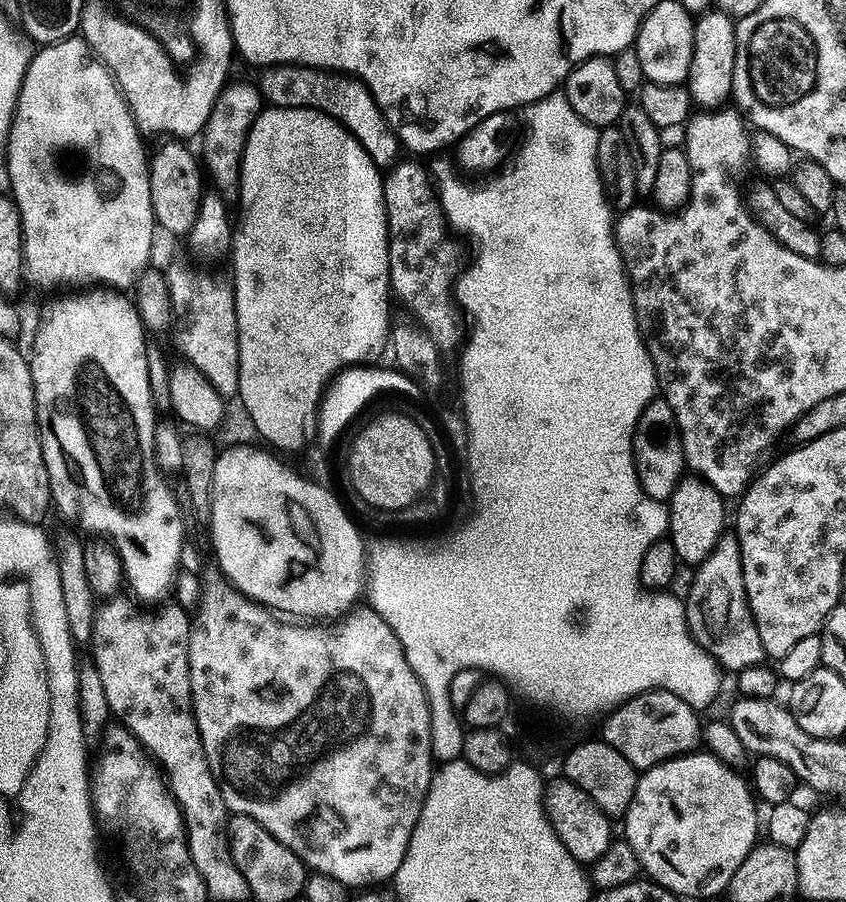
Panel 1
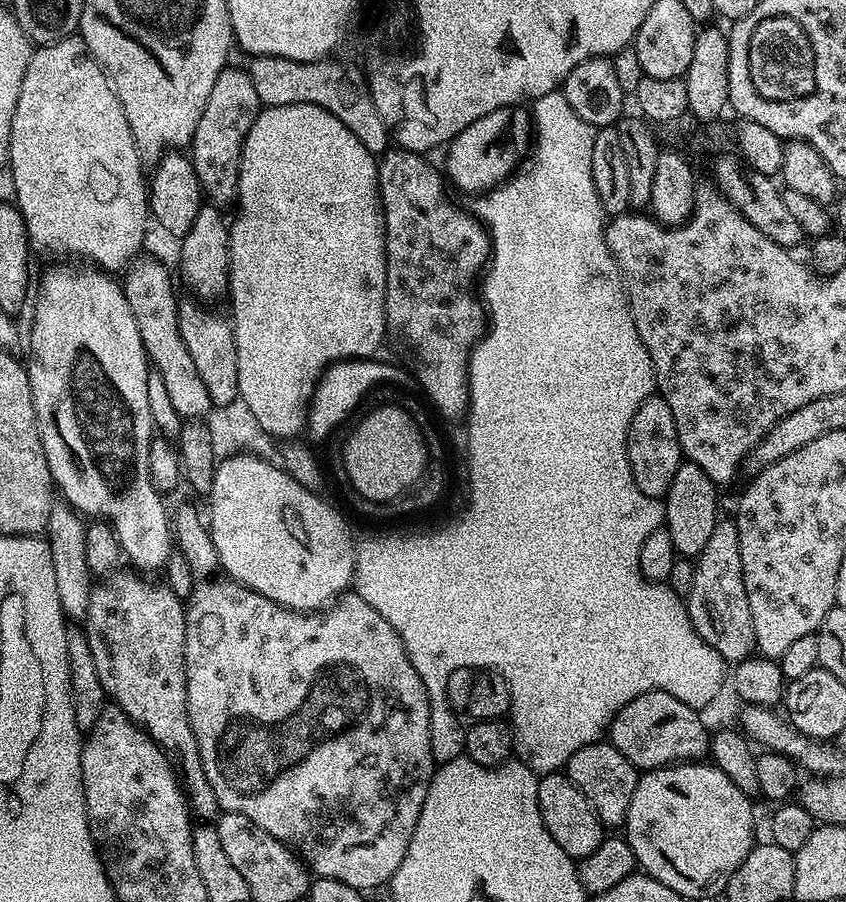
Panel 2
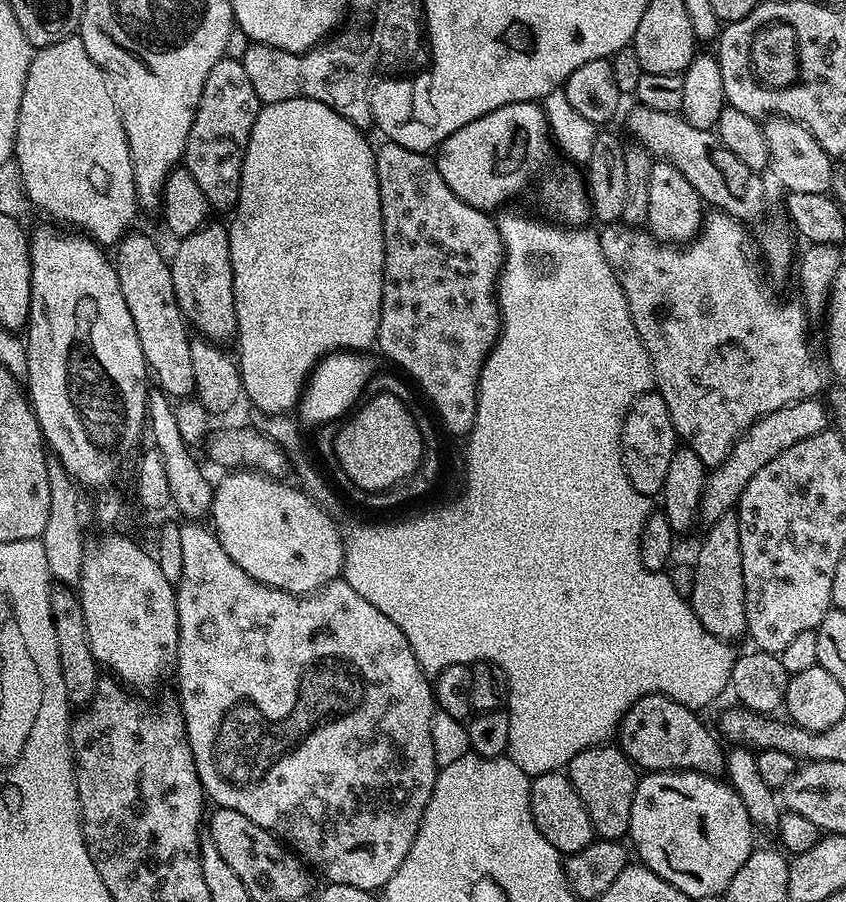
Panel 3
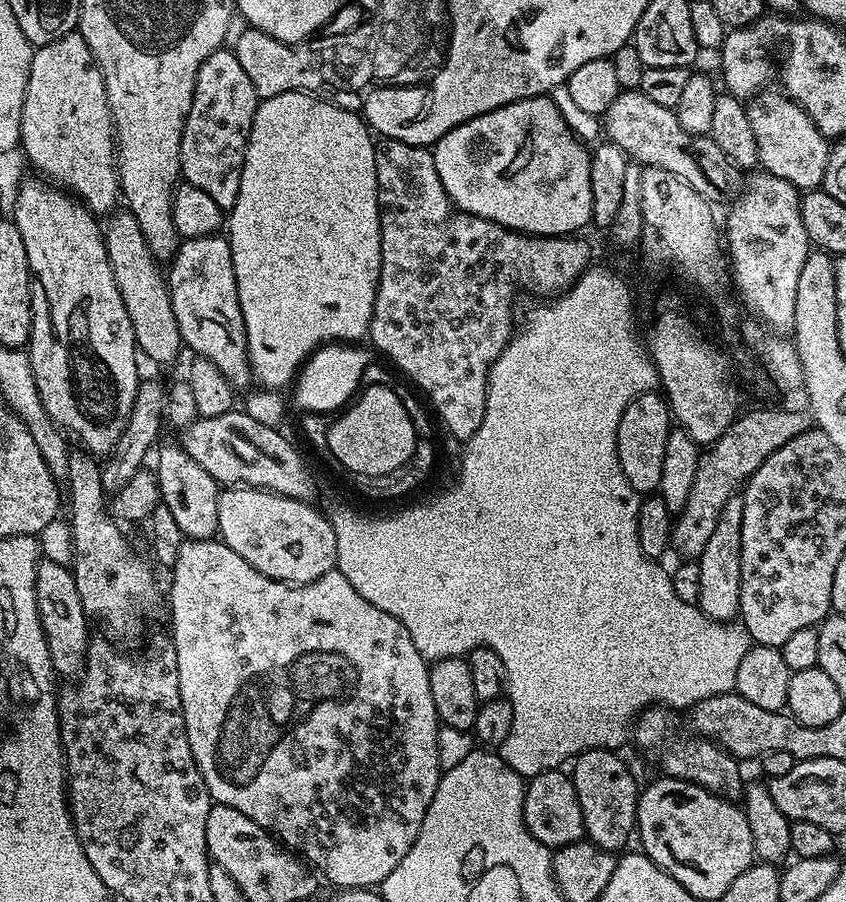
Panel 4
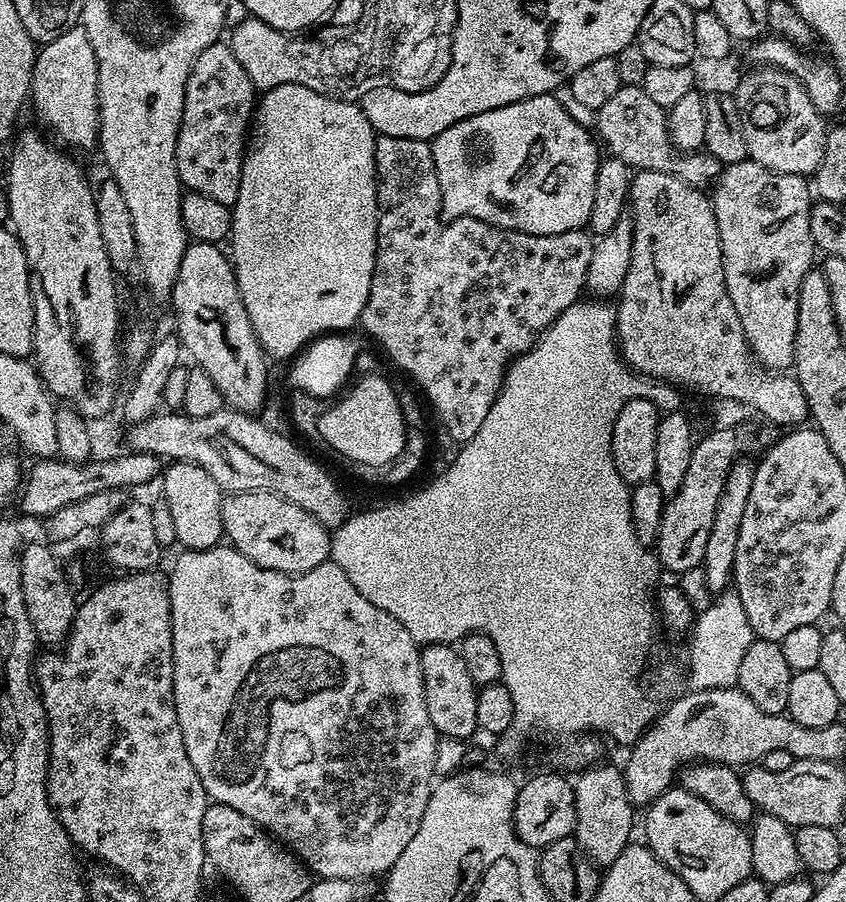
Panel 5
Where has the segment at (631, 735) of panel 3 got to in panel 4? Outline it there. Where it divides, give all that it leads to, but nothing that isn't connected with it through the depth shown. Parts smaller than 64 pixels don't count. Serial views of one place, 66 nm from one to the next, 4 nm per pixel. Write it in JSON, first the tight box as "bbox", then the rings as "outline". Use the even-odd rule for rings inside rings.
{"bbox":[634,706,746,801],"outline":[[[664,706],[645,708],[634,720],[634,744],[636,740],[637,746],[650,759],[660,763],[659,771],[663,775],[702,786],[724,800],[739,801],[746,785],[745,778],[740,777],[741,761],[711,739],[699,734],[684,737],[676,725],[676,716],[675,711]]]}

